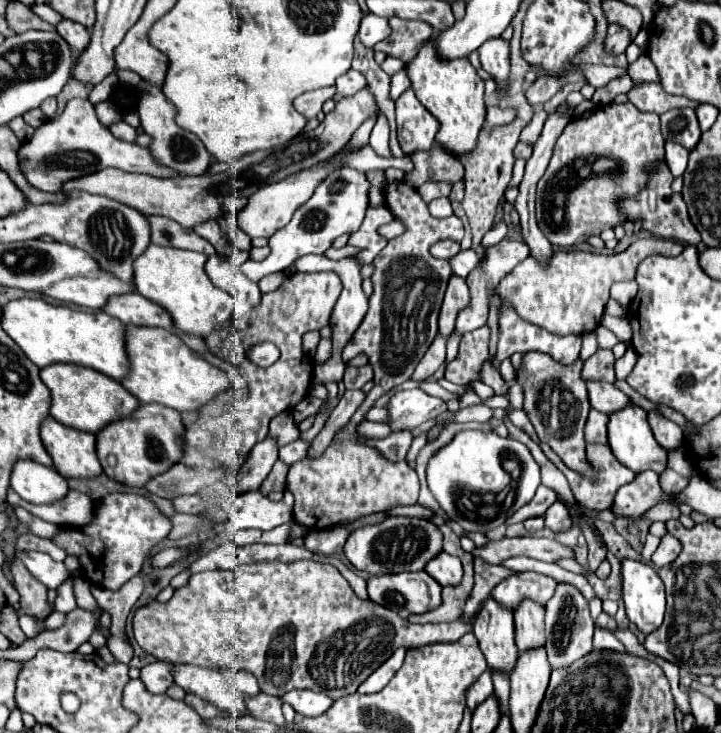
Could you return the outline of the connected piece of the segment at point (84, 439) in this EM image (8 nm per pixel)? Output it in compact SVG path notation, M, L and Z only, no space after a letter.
M53 416L41 422L39 434L61 476L95 478L103 472L95 452L95 434L69 428Z

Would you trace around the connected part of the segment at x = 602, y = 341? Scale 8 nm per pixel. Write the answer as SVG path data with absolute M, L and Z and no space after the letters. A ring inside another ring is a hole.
M603 326L597 328L597 340L599 340L599 346L601 346L601 348L613 348L613 346L619 342L617 336L615 336L611 330L603 328Z

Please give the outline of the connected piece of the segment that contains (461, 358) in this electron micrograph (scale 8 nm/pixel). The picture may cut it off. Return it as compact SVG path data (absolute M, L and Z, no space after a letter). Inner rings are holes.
M489 326L463 334L459 354L453 362L447 364L445 378L453 384L471 384L481 380L479 376L481 366L489 358L487 342L489 342Z

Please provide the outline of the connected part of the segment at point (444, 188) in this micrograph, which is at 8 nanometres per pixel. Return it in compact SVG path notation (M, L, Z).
M427 182L427 184L423 184L417 192L419 192L419 196L429 204L429 202L435 200L435 198L449 196L451 184L443 184L443 182Z

